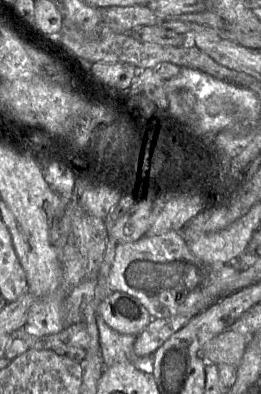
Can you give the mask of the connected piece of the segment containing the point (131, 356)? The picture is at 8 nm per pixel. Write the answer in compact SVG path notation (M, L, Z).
M97 315L100 347L105 368L119 363L130 363L137 370L152 375L154 359L152 356L139 357L134 352L137 336L121 334L113 330L103 318Z

